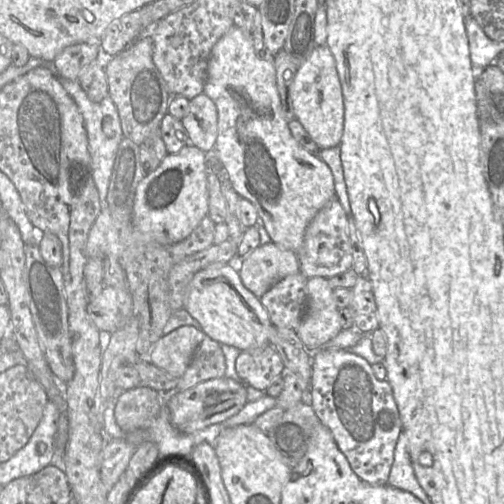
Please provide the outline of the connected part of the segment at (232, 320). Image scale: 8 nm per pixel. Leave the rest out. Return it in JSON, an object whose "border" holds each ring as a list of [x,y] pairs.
{"border":[[[213,263],[198,271],[186,292],[184,309],[200,324],[209,338],[240,351],[271,343],[272,327],[260,298],[242,283],[238,270],[230,263]]]}

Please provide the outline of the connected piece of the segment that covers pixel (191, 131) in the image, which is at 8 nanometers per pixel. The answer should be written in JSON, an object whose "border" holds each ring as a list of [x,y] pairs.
{"border":[[[204,93],[189,100],[189,110],[181,122],[188,132],[189,144],[209,152],[218,135],[218,112],[215,103]]]}

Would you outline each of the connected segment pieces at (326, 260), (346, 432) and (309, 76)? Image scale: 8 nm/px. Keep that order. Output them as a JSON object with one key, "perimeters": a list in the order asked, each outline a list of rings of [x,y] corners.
{"perimeters":[[[[333,198],[309,223],[298,252],[300,272],[306,277],[330,278],[352,269],[351,221],[337,198]]],[[[323,347],[312,352],[310,404],[327,427],[353,472],[373,486],[387,485],[402,423],[389,382],[379,380],[371,364],[346,349]]],[[[318,45],[310,56],[299,65],[288,89],[288,98],[291,112],[319,149],[328,149],[340,144],[344,129],[345,112],[343,91],[336,68],[335,58],[327,46]]]]}

